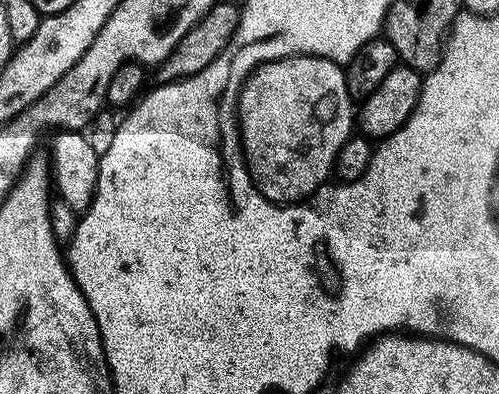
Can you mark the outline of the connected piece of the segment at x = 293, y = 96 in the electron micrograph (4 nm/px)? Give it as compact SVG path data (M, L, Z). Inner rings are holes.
M285 56L282 60L269 60L265 64L259 65L245 79L245 84L241 88L241 95L237 98L237 118L241 133L241 146L245 154L245 165L249 168L253 185L268 200L273 200L276 204L295 204L312 196L318 188L322 187L328 181L325 179L331 176L331 173L334 171L339 150L343 146L343 142L349 140L355 128L355 101L347 90L345 70L342 65L337 64L335 61L329 61L322 56Z

